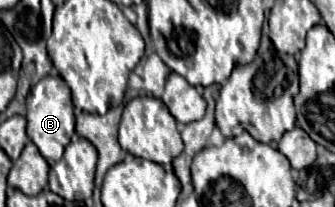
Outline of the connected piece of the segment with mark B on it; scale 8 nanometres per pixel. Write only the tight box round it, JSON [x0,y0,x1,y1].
[26,75,74,165]

